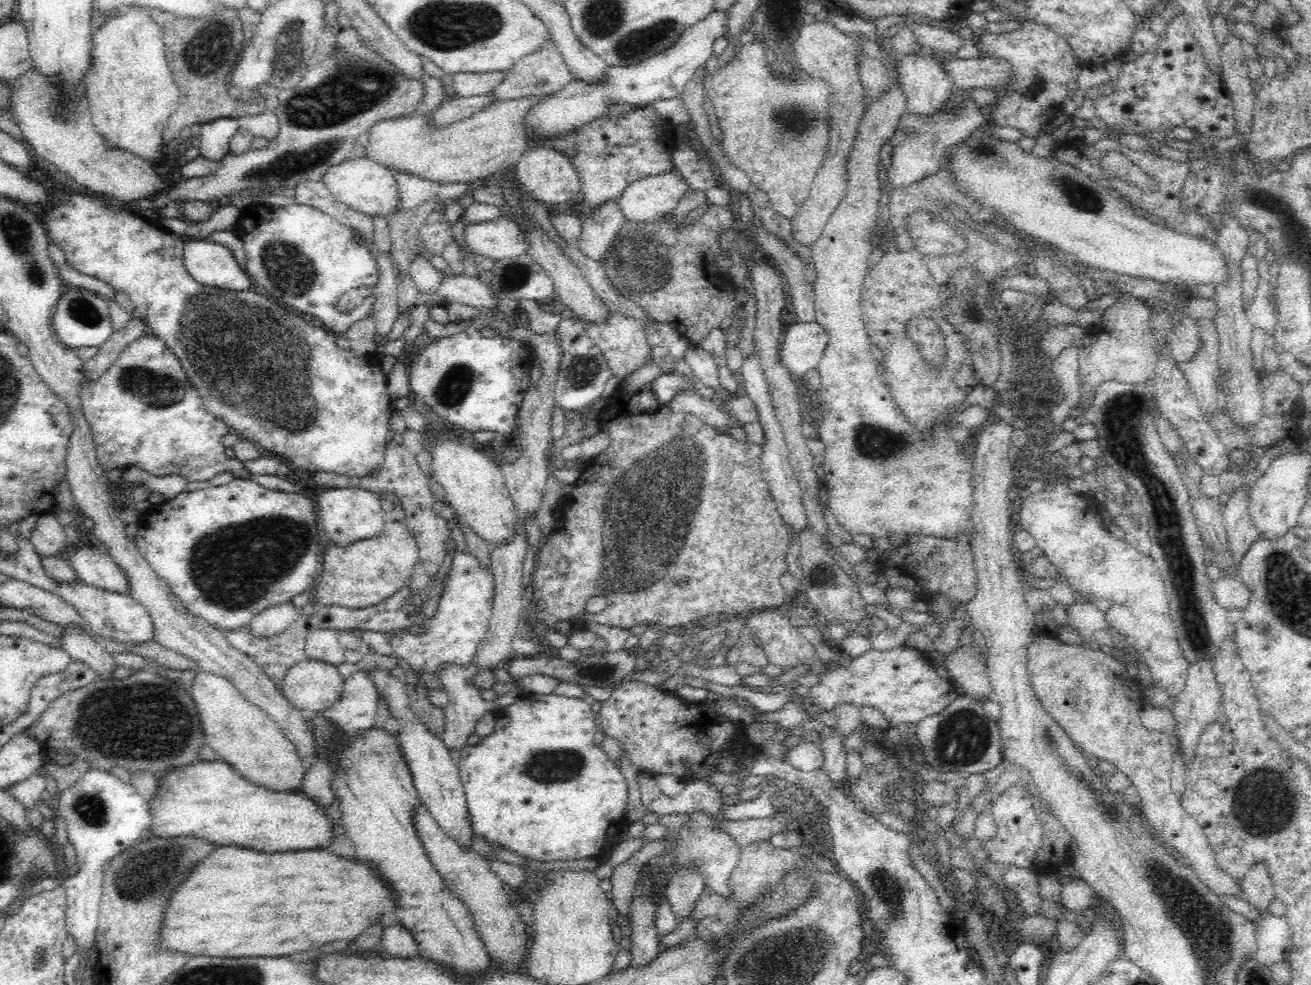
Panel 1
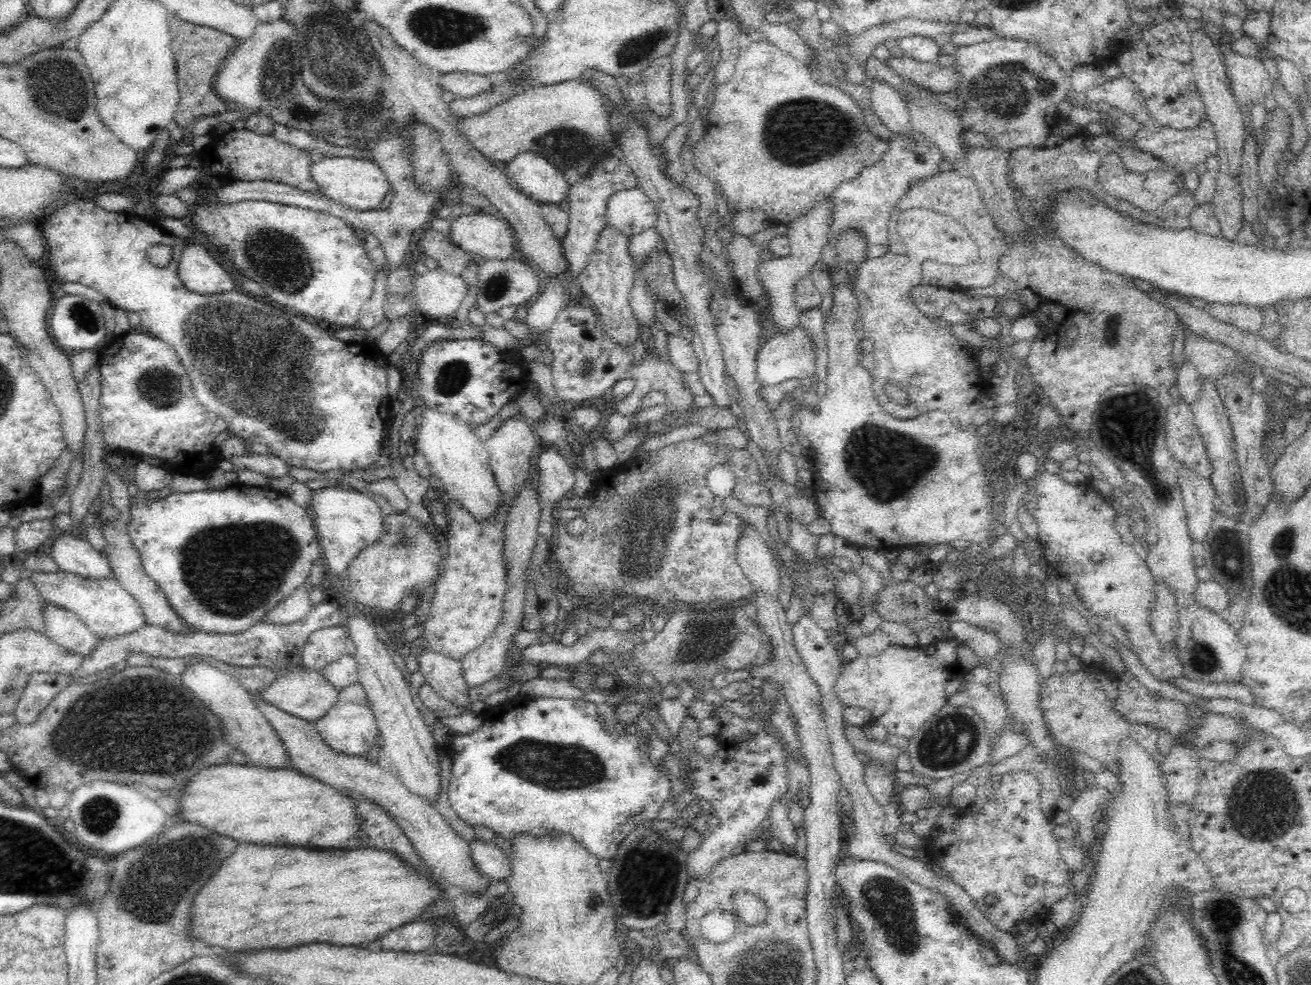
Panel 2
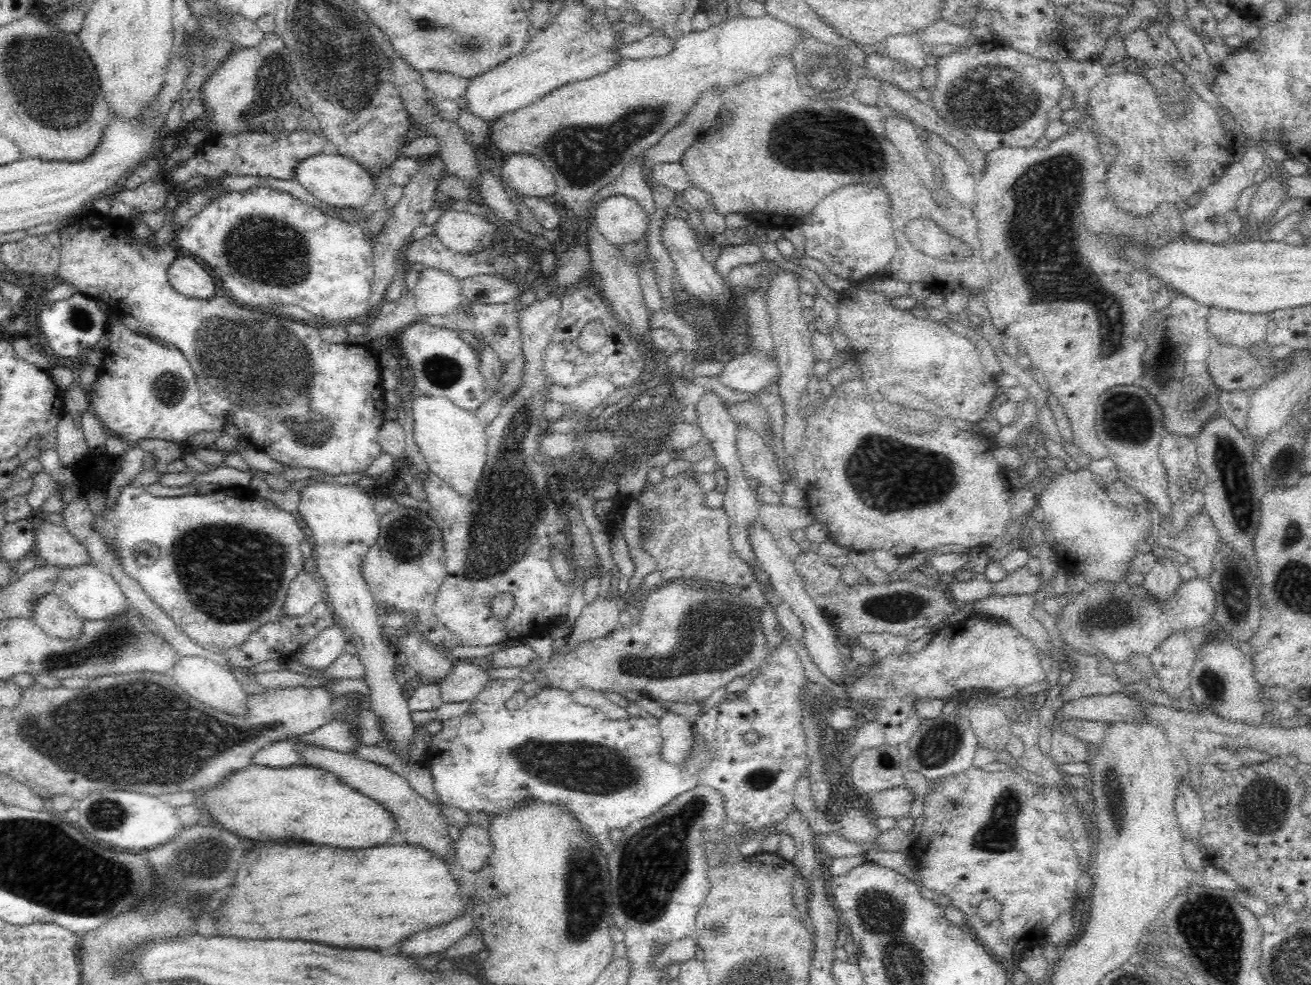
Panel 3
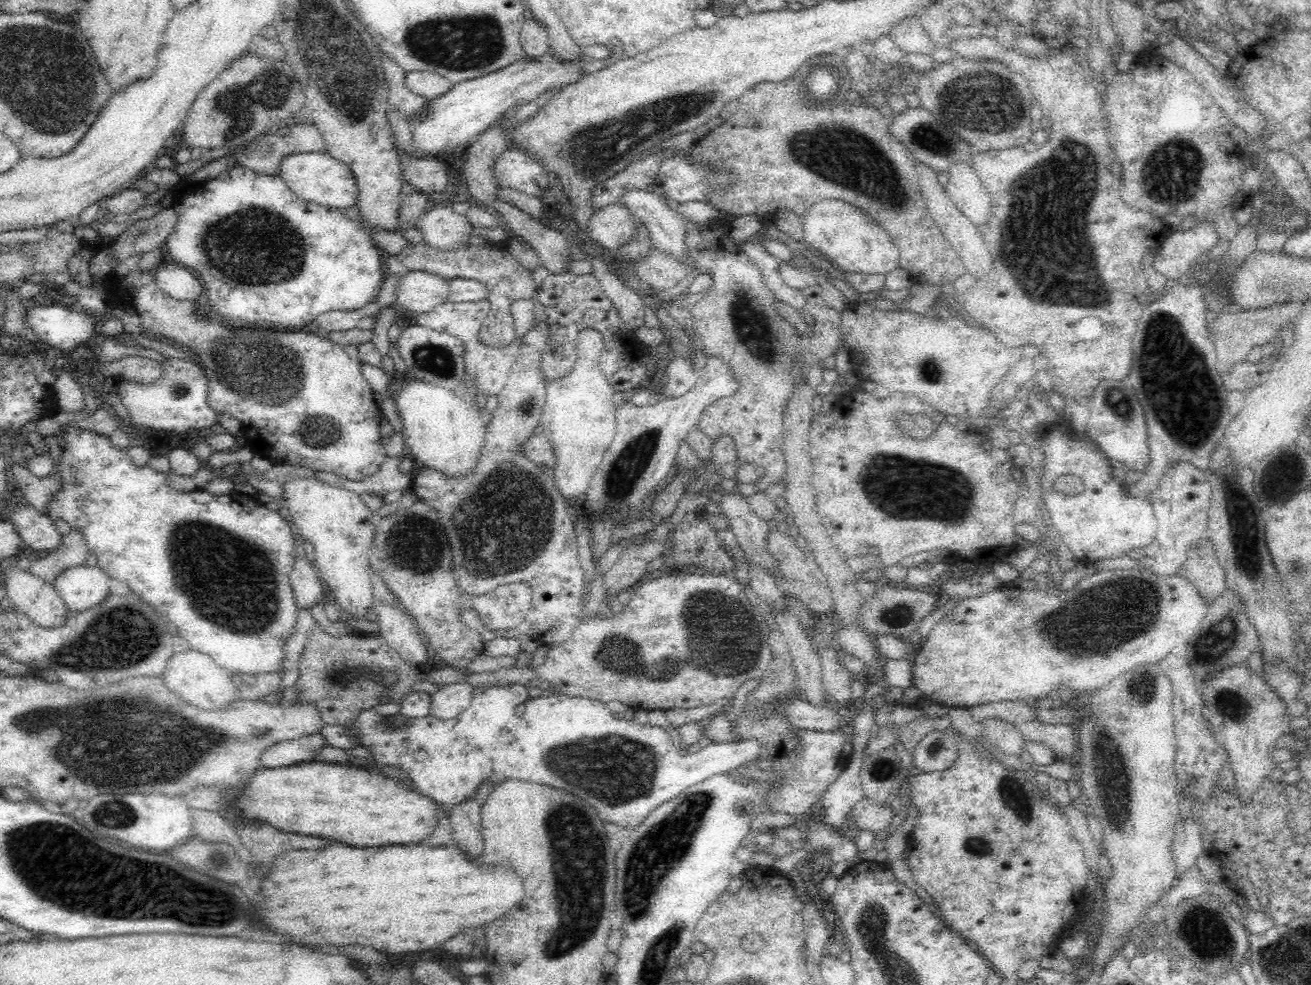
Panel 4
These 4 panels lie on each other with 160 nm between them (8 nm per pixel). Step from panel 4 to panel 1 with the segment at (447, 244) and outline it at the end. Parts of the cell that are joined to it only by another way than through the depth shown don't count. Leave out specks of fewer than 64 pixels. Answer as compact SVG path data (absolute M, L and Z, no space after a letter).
M508 215L486 222L470 222L463 233L467 248L480 258L495 261L526 254L526 231Z

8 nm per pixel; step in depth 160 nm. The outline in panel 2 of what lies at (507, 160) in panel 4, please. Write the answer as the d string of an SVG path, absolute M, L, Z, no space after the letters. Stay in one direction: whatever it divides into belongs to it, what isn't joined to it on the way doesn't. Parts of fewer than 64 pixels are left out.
M521 152L503 169L516 188L539 203L552 204L569 195L571 186L562 172L535 152Z

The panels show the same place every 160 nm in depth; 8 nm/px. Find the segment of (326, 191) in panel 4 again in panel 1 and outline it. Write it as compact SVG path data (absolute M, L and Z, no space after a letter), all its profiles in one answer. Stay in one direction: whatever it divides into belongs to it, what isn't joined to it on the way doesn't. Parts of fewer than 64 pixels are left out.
M359 153L353 154L341 164L328 168L322 175L322 181L336 200L372 217L376 214L390 215L398 202L398 185L393 172Z

